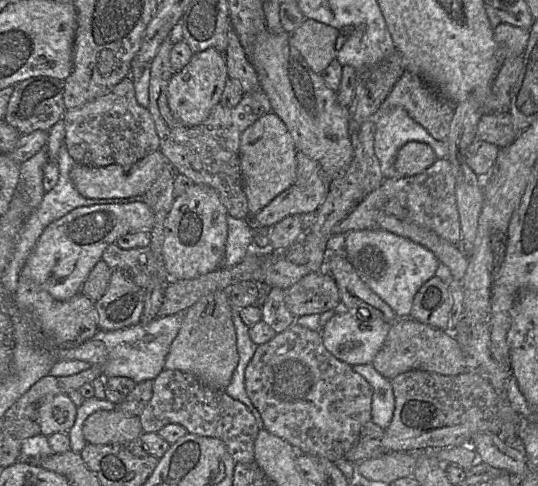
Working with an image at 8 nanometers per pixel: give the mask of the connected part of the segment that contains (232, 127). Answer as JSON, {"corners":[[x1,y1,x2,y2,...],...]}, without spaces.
{"corners":[[170,37,166,38,150,63,147,109,159,137,159,151,179,174,186,176,194,184,204,184,215,189,229,215,236,219,247,219,250,214,242,182,240,138,249,126,272,111,268,96,262,88,244,93,235,107,228,108,219,103,203,123,192,127,182,125,173,117,167,99,168,85,174,74,170,66,170,52,173,44]]}

